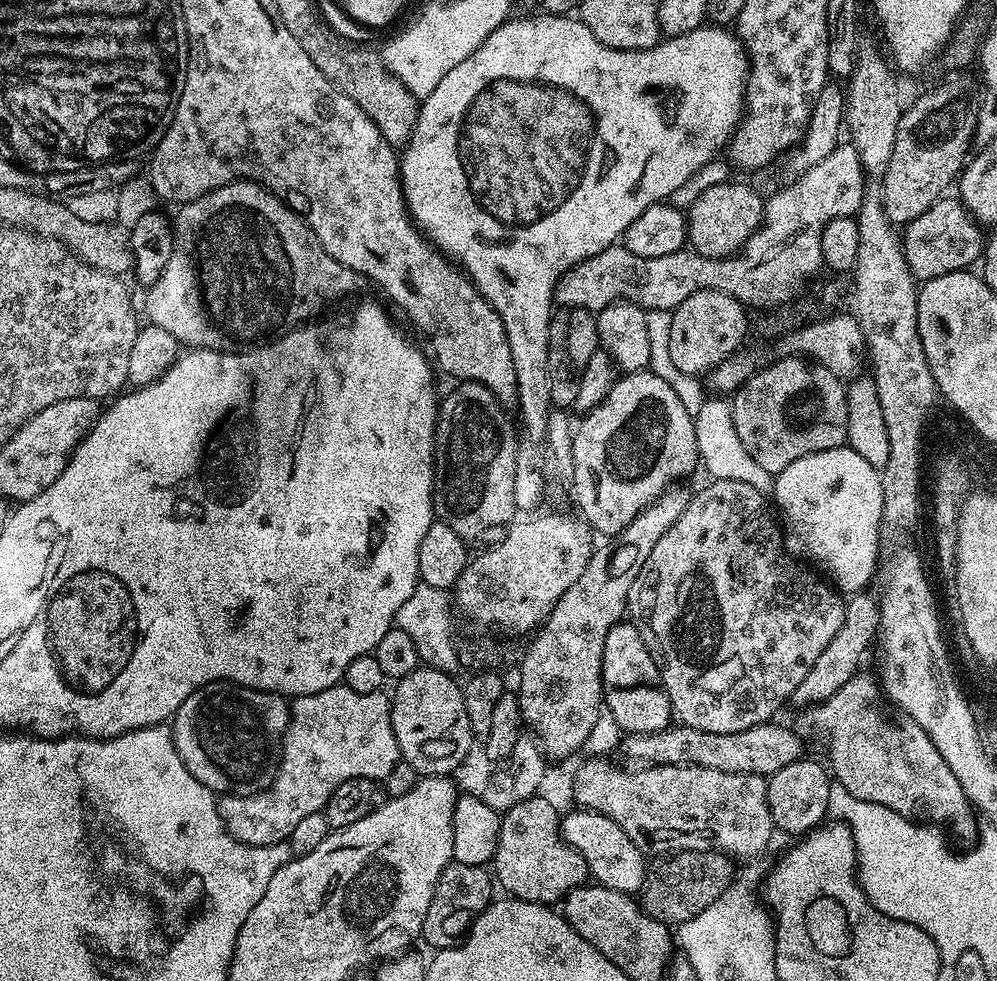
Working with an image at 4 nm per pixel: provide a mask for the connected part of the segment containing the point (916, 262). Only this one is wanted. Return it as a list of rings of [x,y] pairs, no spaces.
[[[948,199],[934,201],[922,214],[918,214],[918,218],[903,225],[904,257],[917,281],[933,280],[942,274],[967,269],[971,265],[968,263],[981,255],[981,245],[976,245],[978,225],[972,214],[965,210],[959,199]]]

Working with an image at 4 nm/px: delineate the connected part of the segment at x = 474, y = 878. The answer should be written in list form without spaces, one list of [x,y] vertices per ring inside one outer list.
[[[455,862],[447,864],[438,878],[434,898],[430,898],[430,910],[426,910],[426,918],[422,922],[422,940],[432,950],[456,947],[472,929],[472,923],[492,903],[492,884],[494,888],[494,880],[487,867],[466,866]]]

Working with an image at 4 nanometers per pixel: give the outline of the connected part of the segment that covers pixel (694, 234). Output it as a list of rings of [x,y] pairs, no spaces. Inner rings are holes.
[[[725,182],[710,186],[698,194],[693,204],[687,205],[687,243],[691,251],[703,256],[731,256],[744,247],[745,242],[764,223],[765,201],[748,184]]]

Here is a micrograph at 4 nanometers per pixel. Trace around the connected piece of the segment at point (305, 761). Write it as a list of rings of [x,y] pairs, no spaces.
[[[343,682],[322,690],[316,696],[297,696],[290,704],[288,730],[284,733],[282,751],[278,756],[278,771],[271,786],[262,792],[228,794],[219,801],[222,823],[229,834],[243,844],[266,846],[285,843],[294,834],[294,826],[309,814],[323,812],[330,794],[350,778],[370,778],[383,781],[402,757],[392,725],[392,705],[383,691],[358,694]]]

